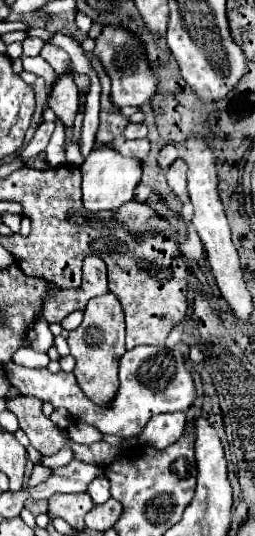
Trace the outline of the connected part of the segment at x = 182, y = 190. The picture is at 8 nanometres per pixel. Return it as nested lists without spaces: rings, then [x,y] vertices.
[[[176,159],[168,169],[166,169],[166,179],[168,179],[168,185],[170,189],[176,193],[176,197],[186,203],[188,201],[188,191],[186,191],[186,163],[184,159]]]

